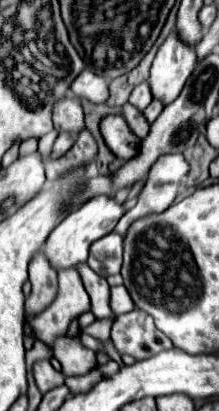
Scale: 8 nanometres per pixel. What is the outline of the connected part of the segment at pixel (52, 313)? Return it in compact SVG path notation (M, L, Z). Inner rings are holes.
M75 268L59 272L59 290L55 300L39 314L29 314L27 322L31 324L35 336L45 344L53 344L59 334L65 334L71 320L87 312L89 296L77 276Z

